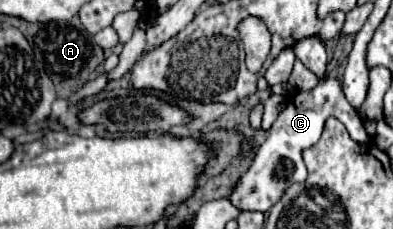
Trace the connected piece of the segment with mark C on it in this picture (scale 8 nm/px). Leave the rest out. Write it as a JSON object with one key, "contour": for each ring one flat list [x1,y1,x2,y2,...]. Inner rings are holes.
{"contour":[[325,77,319,85,311,91,297,91,279,113,277,121,273,123,267,141,257,149,255,161,245,175,241,175,239,183,233,187,229,199,243,211,269,211,271,205,283,195,287,185,295,181,305,181,307,169,303,163,303,151,313,147,323,131,323,123,327,117,337,117,349,131,351,139,357,143,369,143,371,137,365,131,363,119,355,107,349,105,345,99,341,81,335,77]]}

